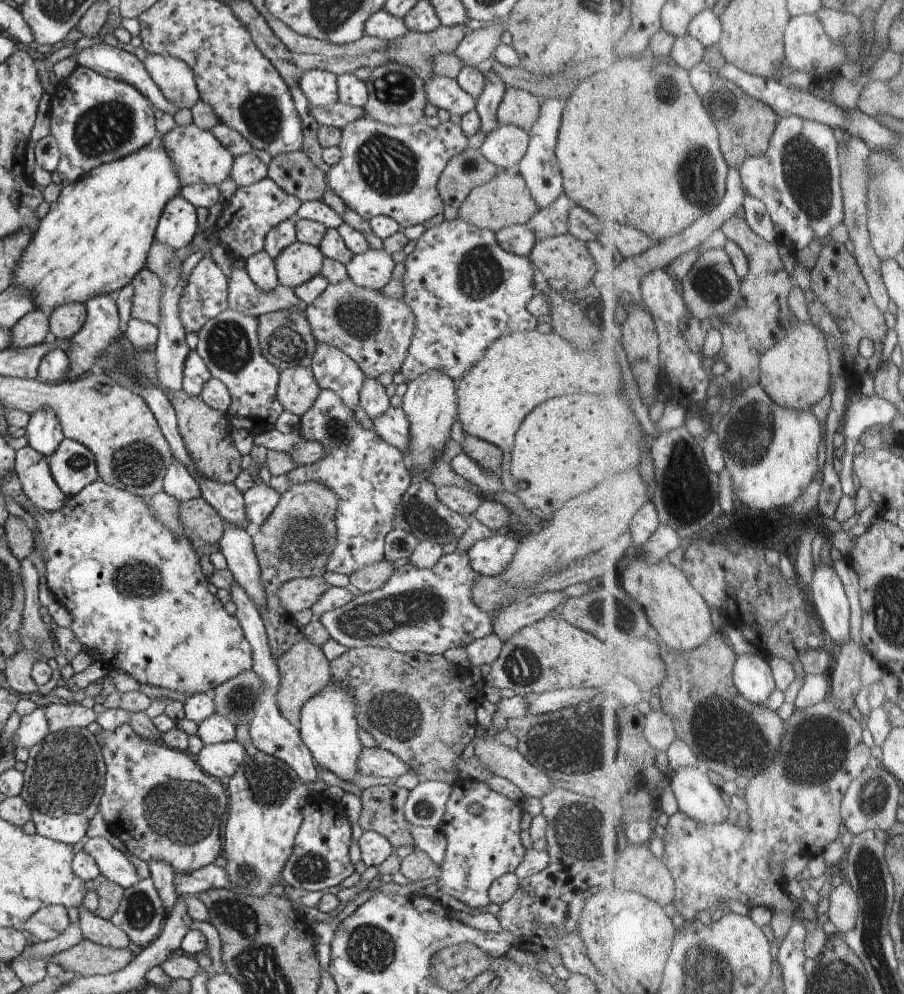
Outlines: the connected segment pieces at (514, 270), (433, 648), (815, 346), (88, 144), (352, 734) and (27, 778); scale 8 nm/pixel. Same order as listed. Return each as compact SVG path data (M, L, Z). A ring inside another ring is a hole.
M460 218L445 220L440 225L425 230L403 263L405 274L402 282L406 290L403 300L415 316L415 331L399 370L407 382L430 371L444 373L458 382L498 337L536 329L536 317L527 309L527 303L536 294L533 288L533 263L529 257L506 252L491 230L479 229Z
M453 551L450 554L442 555L438 562L429 569L419 569L410 564L394 569L386 584L375 591L357 596L344 606L326 611L318 619L322 626L328 630L331 638L346 646L355 649L367 646L389 648L396 652L425 652L426 654L442 655L448 648L467 646L474 638L492 632L489 614L474 604L471 595L471 588L476 582L479 574L470 566L467 554Z
M801 323L785 341L772 348L763 358L762 385L779 405L791 409L811 411L830 394L832 378L828 338L815 323Z
M77 65L68 78L55 83L56 88L49 102L49 134L57 140L61 152L57 171L63 186L80 180L97 166L121 159L157 141L159 135L154 123L155 106L129 82L108 78L92 69Z
M329 682L320 692L309 698L299 714L299 731L304 744L310 749L315 762L344 780L360 774L357 760L364 748L359 739L359 722L355 715L355 702L348 686Z
M86 727L49 732L40 744L29 748L29 758L26 760L26 769L22 775L25 783L19 795L24 798L31 810L36 833L72 846L87 836L90 820L99 810L99 802L103 795L105 760L98 740Z

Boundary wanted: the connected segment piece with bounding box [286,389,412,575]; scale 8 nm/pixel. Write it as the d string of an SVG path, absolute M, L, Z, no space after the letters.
M321 389L312 408L300 418L300 434L306 440L318 441L325 448L325 455L320 461L309 465L298 465L286 476L292 485L317 482L329 488L338 497L335 512L336 536L335 545L325 566L326 573L342 573L351 575L362 568L385 560L385 538L395 526L395 516L398 504L402 502L410 483L412 473L404 465L401 450L387 443L373 429L362 427L356 421L354 412L348 408L336 391Z

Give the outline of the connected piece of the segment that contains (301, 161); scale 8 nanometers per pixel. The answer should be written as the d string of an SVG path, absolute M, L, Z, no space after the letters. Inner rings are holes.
M302 150L275 156L267 166L267 176L302 202L322 201L328 188L326 174Z

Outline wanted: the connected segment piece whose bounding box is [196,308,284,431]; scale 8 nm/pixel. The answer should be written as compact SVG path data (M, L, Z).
M230 308L206 321L199 330L197 353L206 363L211 376L221 380L229 390L231 406L227 416L232 429L249 431L254 423L262 422L264 430L272 430L284 408L277 399L279 373L260 352L259 319Z

